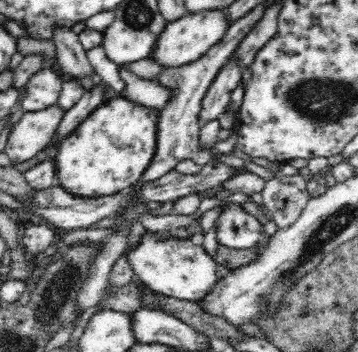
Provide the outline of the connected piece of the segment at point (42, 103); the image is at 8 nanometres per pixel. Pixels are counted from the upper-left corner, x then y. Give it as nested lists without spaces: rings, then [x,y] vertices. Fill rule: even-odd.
[[[54,64],[46,65],[32,75],[27,83],[26,97],[21,101],[25,111],[42,111],[57,105],[64,78]]]

